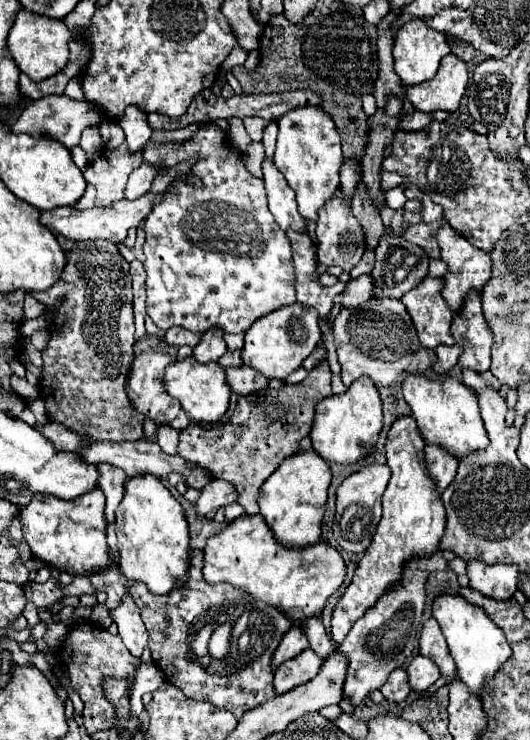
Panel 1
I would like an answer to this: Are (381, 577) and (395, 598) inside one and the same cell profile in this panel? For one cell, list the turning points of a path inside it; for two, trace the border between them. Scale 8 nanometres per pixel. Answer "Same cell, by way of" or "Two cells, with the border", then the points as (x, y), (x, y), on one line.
Two cells, with the border (350, 629), (370, 607), (376, 604), (376, 601), (389, 588), (401, 580), (404, 576), (405, 564), (409, 560), (415, 556), (431, 556), (431, 554)

